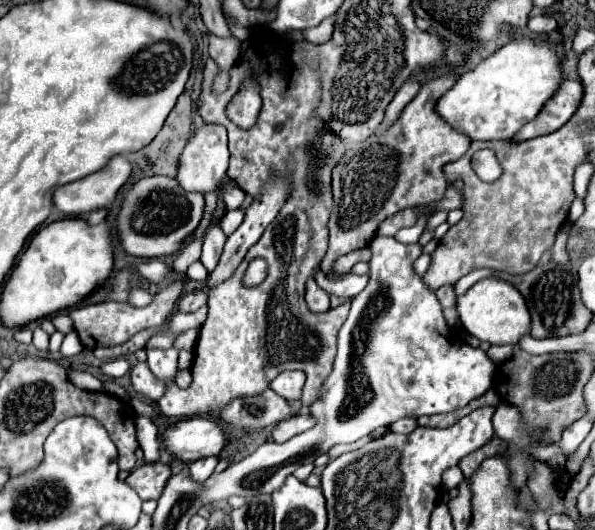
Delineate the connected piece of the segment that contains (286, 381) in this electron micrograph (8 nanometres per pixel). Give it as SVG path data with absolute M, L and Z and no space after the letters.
M282 371L272 383L270 389L288 401L298 401L302 395L306 375L302 371Z

